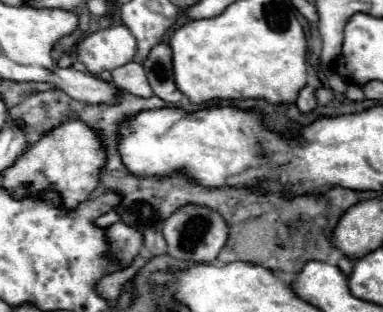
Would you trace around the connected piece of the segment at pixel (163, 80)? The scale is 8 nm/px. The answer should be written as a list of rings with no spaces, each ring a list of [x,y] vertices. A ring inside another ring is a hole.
[[[158,43],[156,47],[150,49],[148,57],[144,59],[144,69],[148,75],[148,83],[154,91],[154,95],[158,95],[160,99],[164,99],[166,103],[180,103],[182,101],[182,93],[176,89],[174,85],[174,77],[172,77],[172,59],[170,59],[170,47],[166,43]]]

